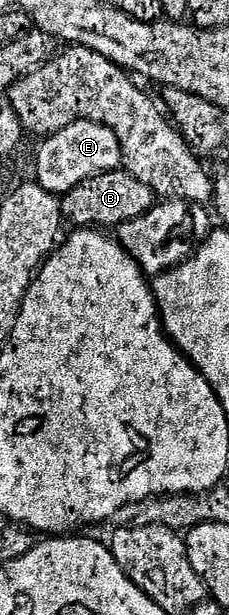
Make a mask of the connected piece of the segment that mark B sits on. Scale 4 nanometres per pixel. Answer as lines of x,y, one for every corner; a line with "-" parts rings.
125,168
109,170
103,174
92,176
88,180
80,180
76,188
61,195
62,216
74,228
117,228
128,220
136,220
144,216
156,204
156,195
148,184
136,180

